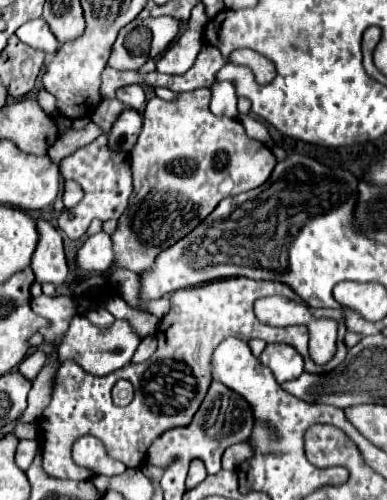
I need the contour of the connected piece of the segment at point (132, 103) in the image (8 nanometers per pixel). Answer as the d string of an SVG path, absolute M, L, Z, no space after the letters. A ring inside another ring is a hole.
M123 86L121 90L117 90L117 98L129 106L129 108L135 108L135 110L143 110L145 106L145 92L143 88L137 88L137 86Z

